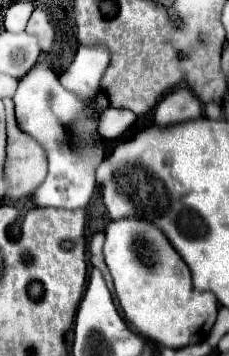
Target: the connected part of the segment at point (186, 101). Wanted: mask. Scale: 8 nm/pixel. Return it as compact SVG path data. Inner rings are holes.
M176 89L168 93L154 111L154 123L160 127L170 127L174 123L194 121L202 117L202 103L188 89Z

